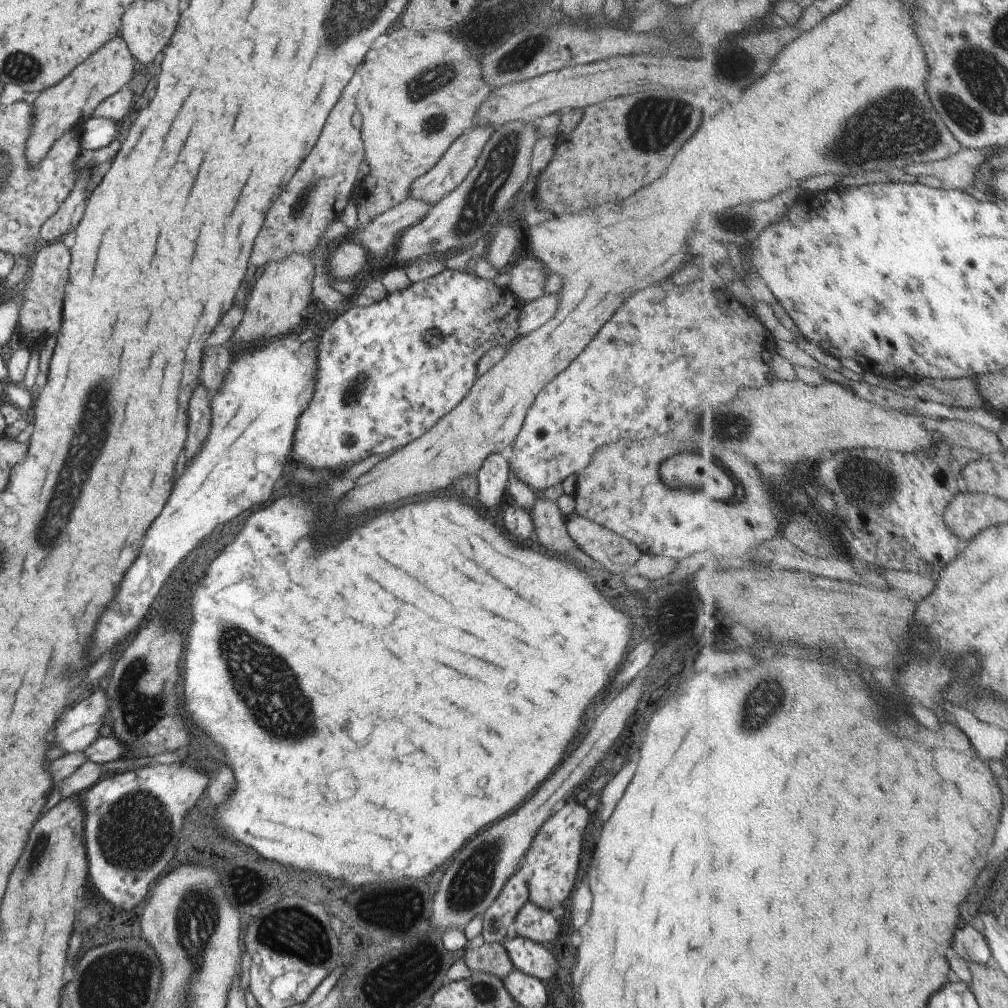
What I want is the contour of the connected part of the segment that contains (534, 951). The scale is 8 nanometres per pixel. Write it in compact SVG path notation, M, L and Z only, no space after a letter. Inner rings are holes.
M516 936L506 940L503 947L515 969L537 980L547 982L557 970L550 950L545 950L543 944Z

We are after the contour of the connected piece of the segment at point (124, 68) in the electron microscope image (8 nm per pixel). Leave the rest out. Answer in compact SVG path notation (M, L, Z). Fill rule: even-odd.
M117 35L75 66L57 84L38 93L32 102L34 113L30 122L30 133L24 144L24 159L28 166L35 167L40 163L58 138L61 138L73 126L79 126L81 122L91 117L91 112L103 100L126 85L131 80L132 74L133 58L124 40Z

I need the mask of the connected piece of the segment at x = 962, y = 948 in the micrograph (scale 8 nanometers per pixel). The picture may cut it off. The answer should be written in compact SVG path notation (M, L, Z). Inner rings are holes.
M969 924L955 930L955 942L953 948L959 956L968 963L990 964L993 962L993 953L984 934Z

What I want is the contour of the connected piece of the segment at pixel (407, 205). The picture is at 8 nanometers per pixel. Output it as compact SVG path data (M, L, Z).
M407 197L393 208L376 216L362 231L356 228L355 231L348 232L348 240L361 241L367 253L371 253L375 260L378 260L384 256L395 236L418 223L433 205Z

